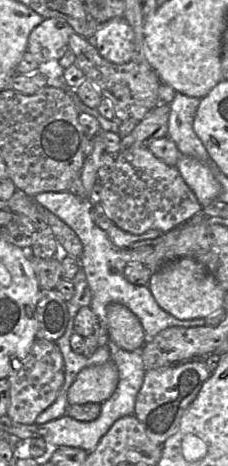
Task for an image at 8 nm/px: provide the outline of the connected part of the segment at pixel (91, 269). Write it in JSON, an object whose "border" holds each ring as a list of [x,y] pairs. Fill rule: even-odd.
{"border":[[[70,191],[43,192],[33,199],[67,224],[80,239],[83,252],[79,258],[79,267],[84,270],[91,290],[90,307],[100,322],[107,321],[107,306],[119,303],[130,309],[139,319],[145,335],[145,342],[152,340],[160,331],[175,326],[185,328],[205,325],[205,319],[181,320],[164,311],[156,302],[148,286],[137,286],[129,283],[123,275],[127,263],[121,258],[120,250],[112,244],[106,232],[101,230],[91,216],[92,205],[88,198],[77,197]]]}

